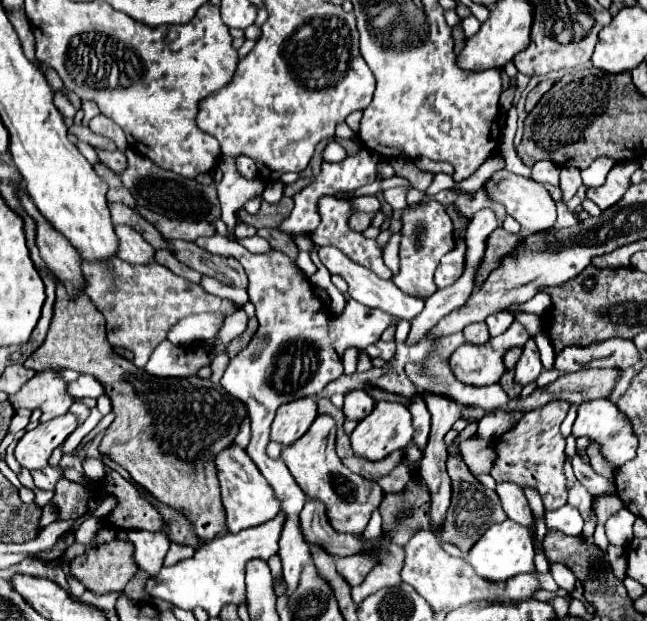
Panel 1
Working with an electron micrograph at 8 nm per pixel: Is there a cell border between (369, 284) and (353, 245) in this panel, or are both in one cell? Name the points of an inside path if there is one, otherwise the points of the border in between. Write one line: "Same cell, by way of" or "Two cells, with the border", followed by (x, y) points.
Two cells, with the border (317, 247), (337, 247), (340, 251), (345, 252), (352, 261), (366, 269), (370, 269), (380, 279), (391, 280)

